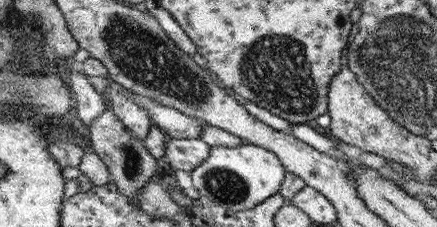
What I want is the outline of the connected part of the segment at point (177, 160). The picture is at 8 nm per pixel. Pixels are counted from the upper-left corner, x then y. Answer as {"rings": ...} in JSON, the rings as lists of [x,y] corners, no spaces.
{"rings":[[[167,139],[164,160],[173,170],[193,171],[210,155],[209,144],[201,139]]]}

